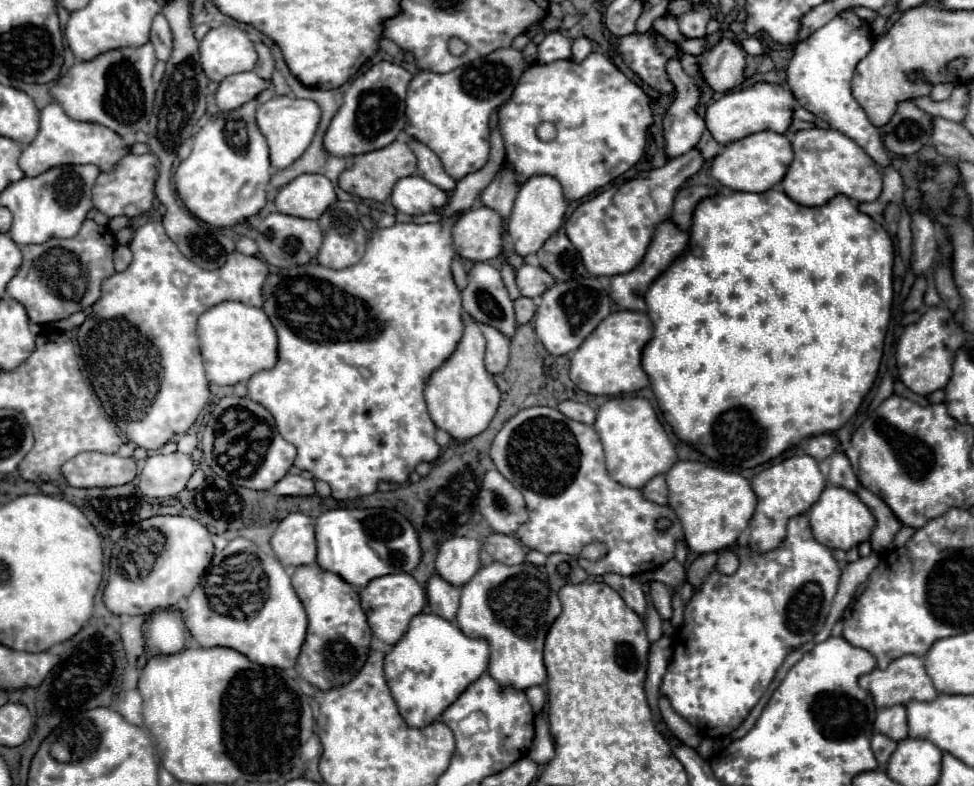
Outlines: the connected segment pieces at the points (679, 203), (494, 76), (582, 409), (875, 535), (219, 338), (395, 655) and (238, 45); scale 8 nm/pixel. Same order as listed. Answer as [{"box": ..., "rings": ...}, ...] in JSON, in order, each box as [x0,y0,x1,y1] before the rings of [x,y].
[{"box":[670,185,716,231],"rings":[[[704,185],[680,189],[676,195],[676,201],[674,201],[670,221],[674,221],[674,225],[678,225],[678,229],[688,231],[692,225],[692,211],[694,211],[696,203],[708,195],[714,195],[714,193],[716,191],[712,187],[704,187]]]},{"box":[406,47,530,181],"rings":[[[510,47],[496,49],[494,53],[444,75],[428,69],[418,71],[408,85],[406,135],[426,143],[440,157],[446,173],[456,181],[482,169],[490,149],[482,149],[480,143],[486,143],[490,137],[490,115],[510,99],[520,75],[528,67],[530,63],[524,61],[522,51]]]},{"box":[558,401,596,425],"rings":[[[564,401],[564,403],[560,403],[558,411],[562,411],[566,417],[570,417],[574,421],[580,421],[580,423],[586,423],[586,425],[592,425],[594,419],[596,419],[596,411],[594,409],[590,409],[588,405],[576,403],[576,401]]]},{"box":[856,485,900,553],"rings":[[[860,485],[856,495],[870,507],[870,511],[874,513],[874,519],[876,519],[876,525],[874,525],[872,535],[870,535],[872,549],[876,553],[880,553],[880,549],[890,549],[892,547],[892,539],[894,539],[896,531],[900,529],[898,519],[894,517],[894,513],[890,511],[890,507],[878,495],[870,493],[866,487]]]},{"box":[196,301,278,385],"rings":[[[222,301],[198,317],[196,331],[198,331],[198,339],[200,339],[200,351],[204,357],[206,377],[214,385],[236,385],[240,381],[248,381],[254,373],[264,371],[264,369],[272,369],[278,361],[276,331],[260,307],[250,307],[240,301]]]},{"box":[384,613,488,727],"rings":[[[418,613],[410,621],[408,633],[392,647],[384,659],[384,673],[392,685],[398,711],[410,727],[426,727],[452,705],[460,693],[488,669],[486,639],[466,637],[454,623],[434,615]]]},{"box":[200,25,256,83],"rings":[[[234,25],[210,29],[200,41],[200,63],[208,79],[220,83],[224,77],[250,71],[256,65],[256,49],[246,31]]]}]

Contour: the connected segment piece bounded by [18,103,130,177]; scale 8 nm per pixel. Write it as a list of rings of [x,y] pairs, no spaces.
[[[48,103],[40,111],[40,131],[32,143],[28,143],[18,159],[20,169],[26,177],[36,177],[50,167],[56,165],[78,165],[92,163],[100,167],[100,171],[112,171],[114,165],[130,153],[130,145],[126,145],[112,129],[106,129],[98,123],[82,123],[70,119],[58,103]]]

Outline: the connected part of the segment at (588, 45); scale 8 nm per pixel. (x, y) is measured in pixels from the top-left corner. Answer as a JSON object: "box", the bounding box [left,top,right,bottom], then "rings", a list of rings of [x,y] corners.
{"box":[572,37,592,63],"rings":[[[580,37],[580,39],[574,39],[574,41],[572,41],[572,61],[574,61],[574,63],[584,61],[590,51],[592,51],[592,41],[590,41],[590,39]]]}

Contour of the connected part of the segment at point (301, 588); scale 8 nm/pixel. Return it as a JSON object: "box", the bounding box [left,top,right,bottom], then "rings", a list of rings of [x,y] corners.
{"box":[292,563,372,689],"rings":[[[316,563],[298,567],[292,575],[292,587],[308,615],[306,641],[296,663],[296,673],[318,689],[330,689],[348,683],[366,663],[372,641],[372,631],[366,621],[366,613],[360,607],[356,589],[342,581],[342,577],[336,573],[324,571]]]}

